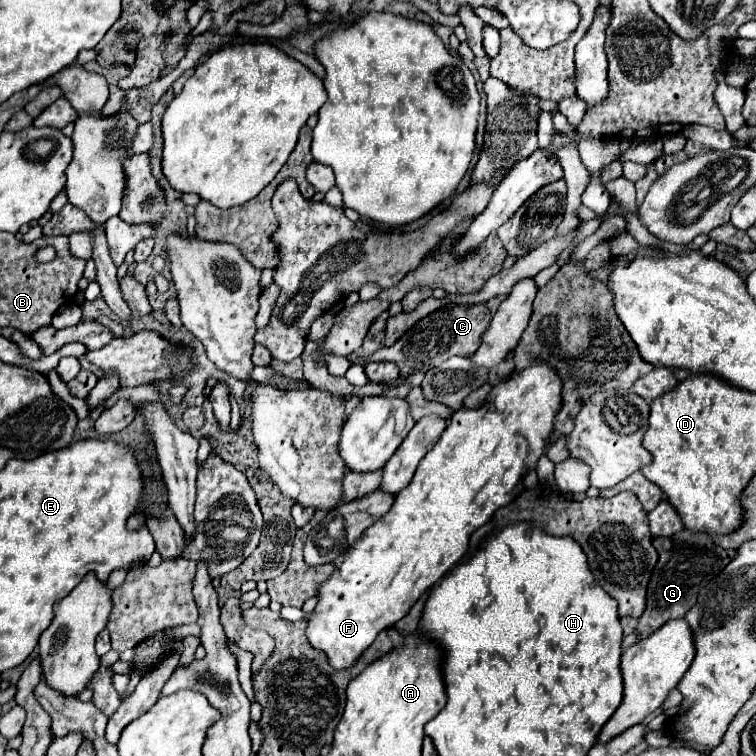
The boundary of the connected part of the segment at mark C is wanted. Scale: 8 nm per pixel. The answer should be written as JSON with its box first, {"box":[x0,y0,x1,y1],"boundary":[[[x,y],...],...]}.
{"box":[367,306,491,378],"boundary":[[[449,306],[433,312],[431,316],[417,322],[405,336],[401,336],[393,346],[383,346],[373,352],[367,362],[393,362],[399,366],[403,378],[413,372],[425,372],[451,356],[471,356],[483,342],[483,334],[489,328],[491,314],[487,306]]]}

